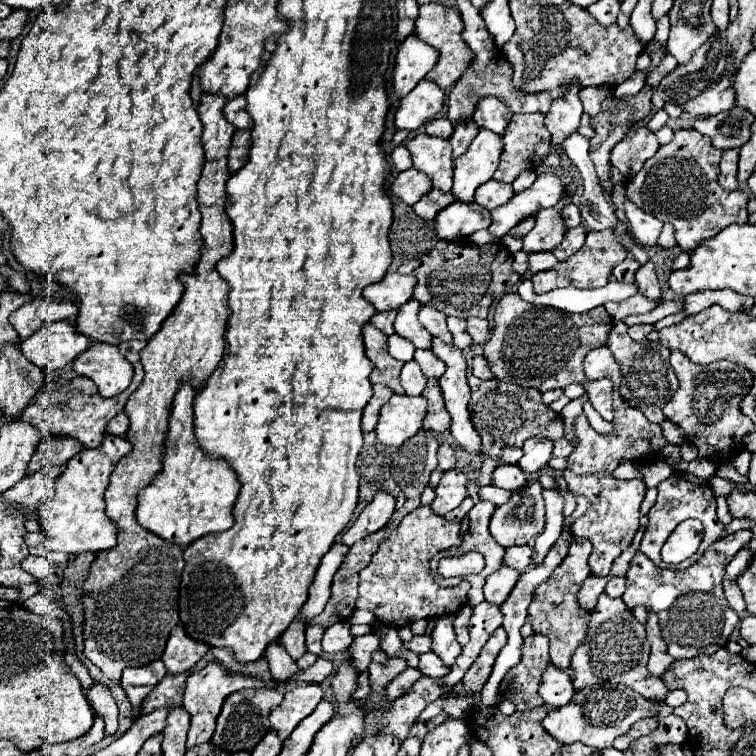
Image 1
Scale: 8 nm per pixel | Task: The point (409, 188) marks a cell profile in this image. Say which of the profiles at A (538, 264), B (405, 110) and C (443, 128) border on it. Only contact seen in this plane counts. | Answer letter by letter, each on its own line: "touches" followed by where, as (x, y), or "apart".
A: apart
B: apart
C: apart

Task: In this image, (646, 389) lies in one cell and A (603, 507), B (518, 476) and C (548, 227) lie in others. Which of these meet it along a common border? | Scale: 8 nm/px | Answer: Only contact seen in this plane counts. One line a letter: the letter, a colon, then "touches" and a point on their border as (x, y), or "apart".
A: apart
B: apart
C: apart

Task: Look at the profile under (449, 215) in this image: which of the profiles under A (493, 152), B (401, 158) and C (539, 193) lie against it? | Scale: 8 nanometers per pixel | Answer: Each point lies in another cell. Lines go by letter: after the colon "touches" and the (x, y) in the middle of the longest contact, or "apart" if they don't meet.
A: touches (464, 201)
B: apart
C: touches (491, 219)

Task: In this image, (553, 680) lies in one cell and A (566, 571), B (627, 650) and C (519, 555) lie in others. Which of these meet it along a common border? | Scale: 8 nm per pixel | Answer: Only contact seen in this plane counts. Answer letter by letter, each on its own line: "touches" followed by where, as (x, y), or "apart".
A: touches (559, 667)
B: touches (572, 680)
C: apart

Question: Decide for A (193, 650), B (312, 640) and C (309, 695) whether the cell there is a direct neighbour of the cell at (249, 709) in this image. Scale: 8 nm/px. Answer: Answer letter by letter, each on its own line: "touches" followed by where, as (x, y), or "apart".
A: apart
B: apart
C: touches (273, 709)

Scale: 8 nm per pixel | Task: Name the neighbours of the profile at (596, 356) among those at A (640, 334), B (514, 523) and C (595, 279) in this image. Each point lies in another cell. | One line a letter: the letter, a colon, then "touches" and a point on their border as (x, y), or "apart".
A: apart
B: apart
C: apart

